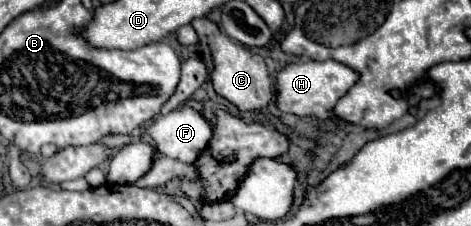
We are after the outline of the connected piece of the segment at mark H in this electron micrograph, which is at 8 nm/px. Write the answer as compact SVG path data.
M305 60L305 62L293 62L283 66L275 74L275 106L281 112L291 112L297 116L309 116L309 118L329 118L329 108L337 104L337 100L357 82L357 72L351 68L345 68L345 64L337 64L335 60Z

